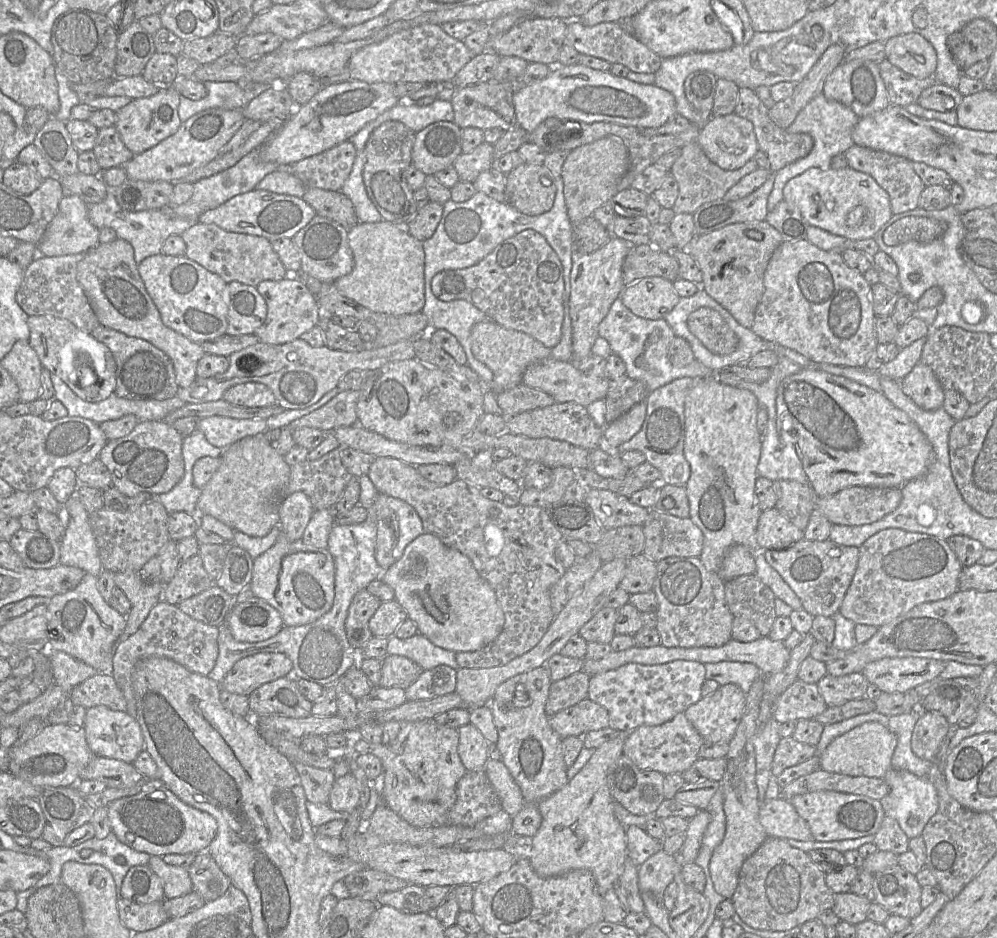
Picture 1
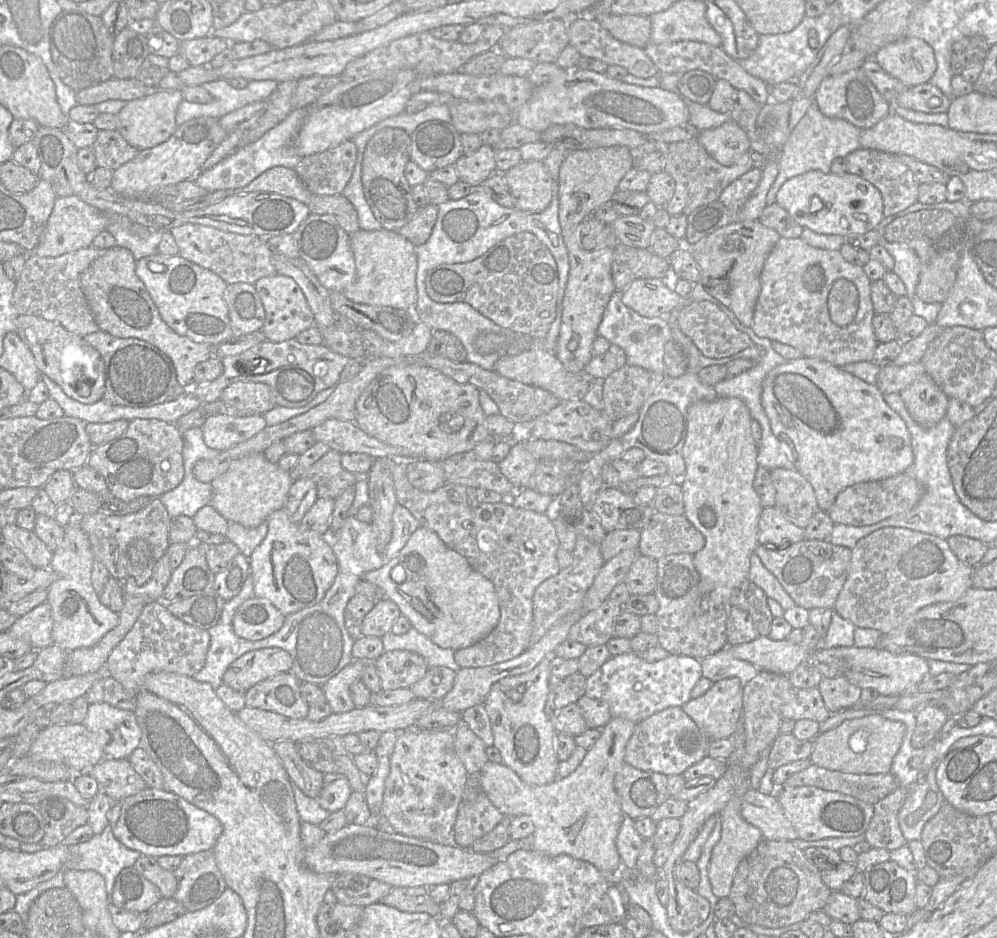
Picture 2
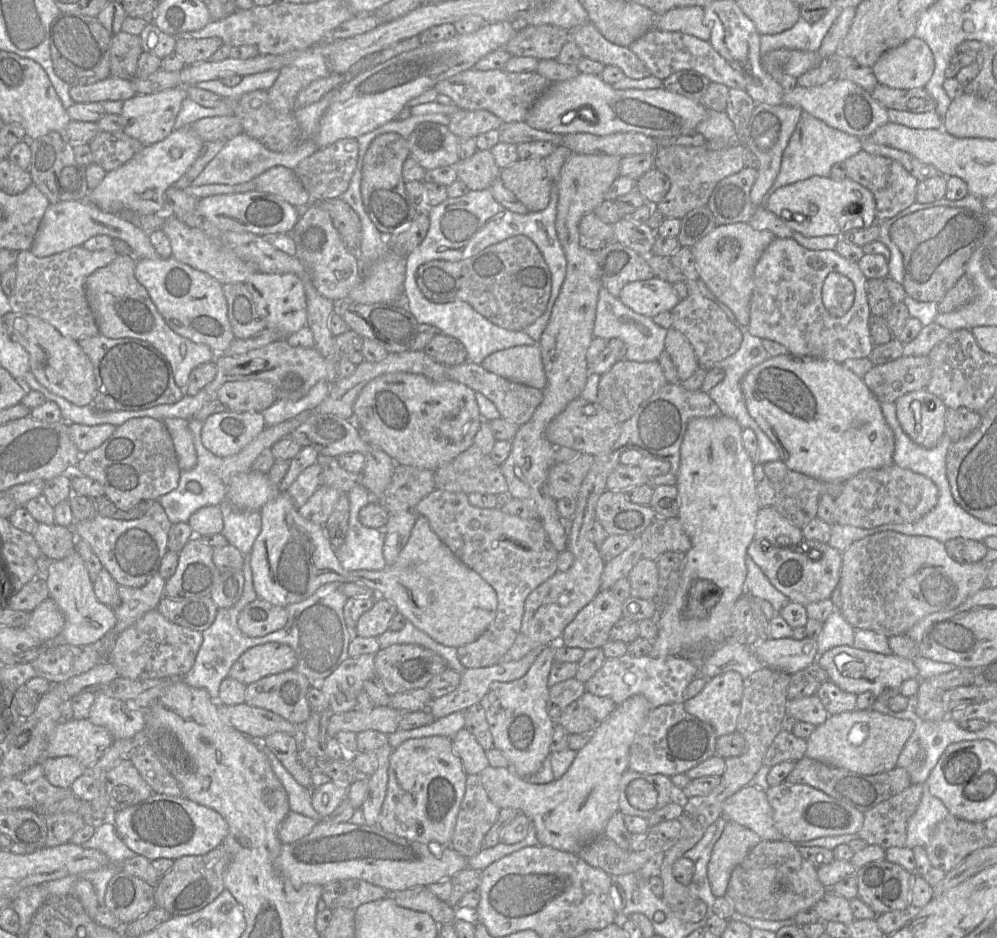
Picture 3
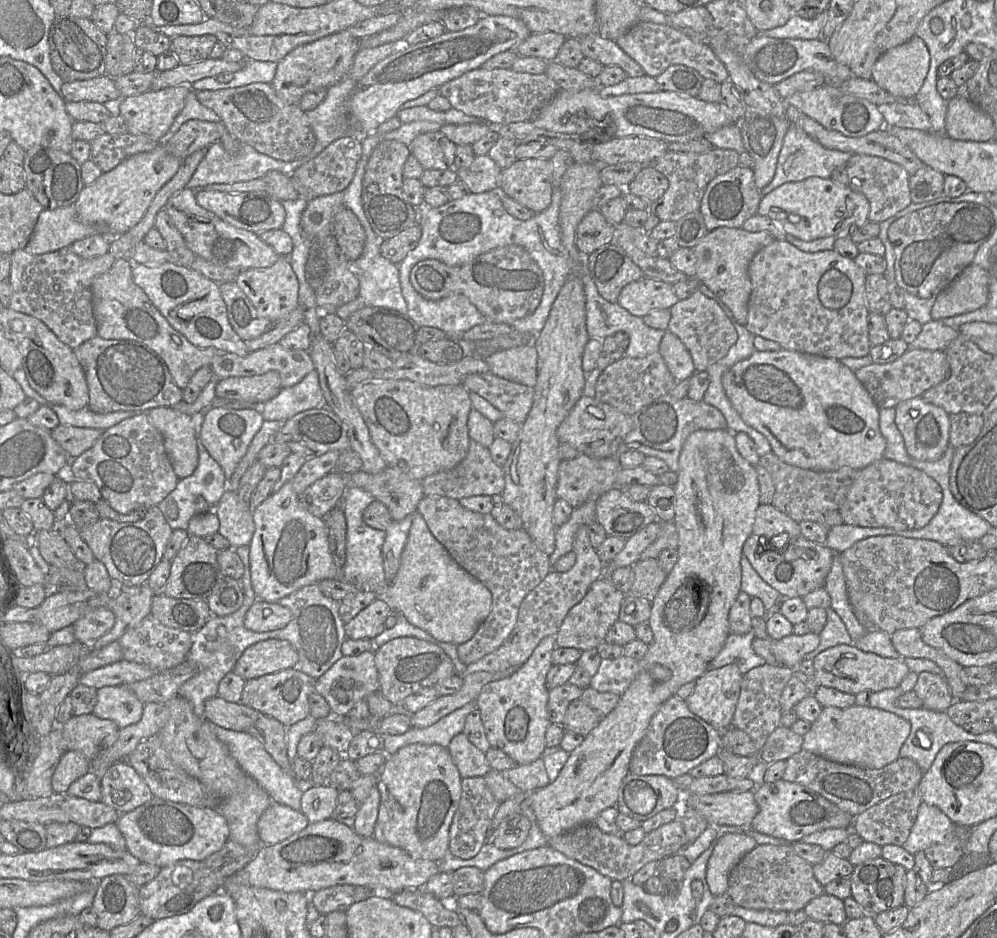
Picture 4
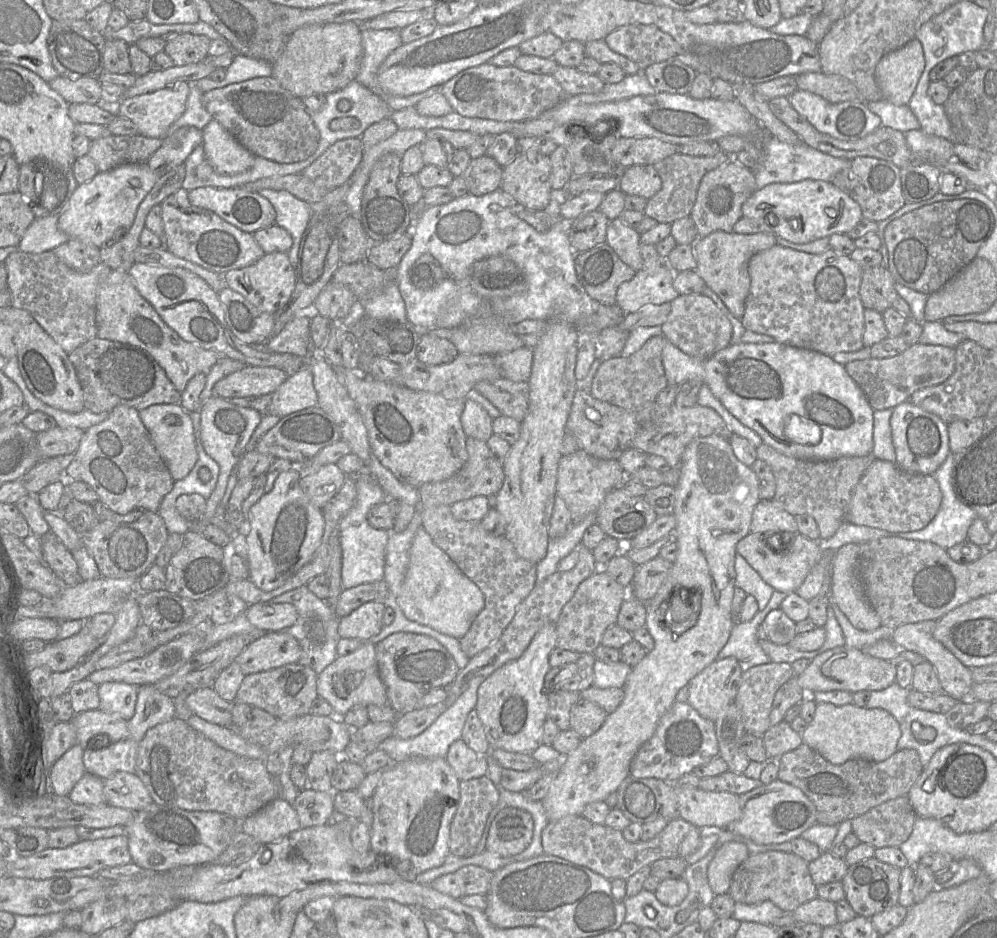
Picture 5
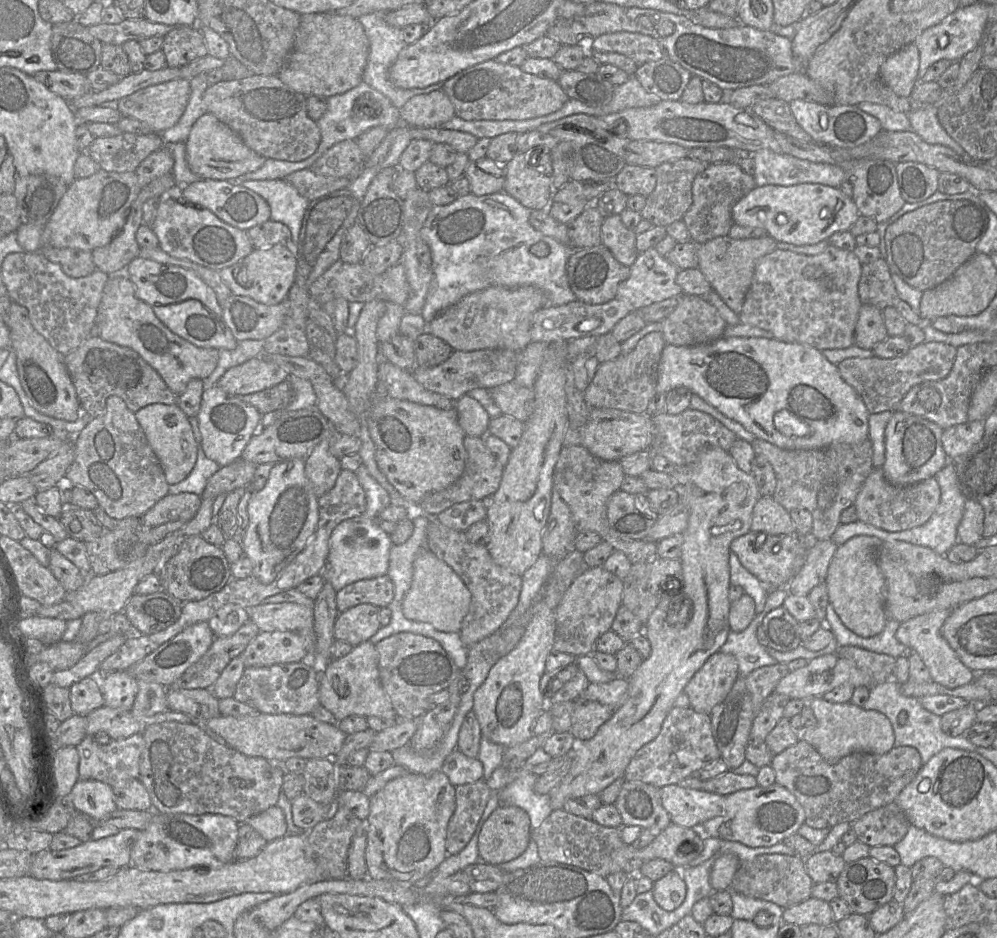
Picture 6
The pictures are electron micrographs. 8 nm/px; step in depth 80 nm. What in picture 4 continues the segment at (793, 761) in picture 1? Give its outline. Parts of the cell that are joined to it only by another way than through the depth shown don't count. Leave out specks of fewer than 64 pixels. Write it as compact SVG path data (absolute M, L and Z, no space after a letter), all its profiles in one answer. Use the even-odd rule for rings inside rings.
M780 725L768 736L760 752L760 760L767 765L780 760L786 761L800 752L802 746L803 737L801 735Z

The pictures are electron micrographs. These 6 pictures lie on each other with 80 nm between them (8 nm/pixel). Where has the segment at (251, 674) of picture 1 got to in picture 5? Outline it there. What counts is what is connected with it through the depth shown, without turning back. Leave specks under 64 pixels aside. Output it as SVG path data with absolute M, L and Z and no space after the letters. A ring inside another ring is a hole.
M270 631L252 641L236 657L244 675L298 663L302 648L298 640L285 631Z

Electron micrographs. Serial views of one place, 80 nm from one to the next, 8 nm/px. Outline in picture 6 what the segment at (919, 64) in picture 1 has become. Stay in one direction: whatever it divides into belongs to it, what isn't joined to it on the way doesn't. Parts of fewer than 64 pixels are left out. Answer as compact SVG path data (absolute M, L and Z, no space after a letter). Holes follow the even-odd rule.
M913 42L887 57L880 67L880 78L896 95L909 98L918 79L919 64L919 50Z

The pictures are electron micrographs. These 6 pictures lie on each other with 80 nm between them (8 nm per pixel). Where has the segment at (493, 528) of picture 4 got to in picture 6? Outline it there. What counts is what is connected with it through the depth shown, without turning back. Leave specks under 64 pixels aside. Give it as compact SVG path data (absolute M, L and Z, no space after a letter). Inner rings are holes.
M436 517L429 518L427 527L427 541L428 549L430 549L437 558L444 561L454 570L454 572L461 578L471 593L469 610L463 618L459 632L462 643L467 648L470 648L486 637L494 634L502 627L519 601L522 587L522 576L496 564L492 559L486 545L470 543L466 539L464 532L453 530L444 526L437 520Z

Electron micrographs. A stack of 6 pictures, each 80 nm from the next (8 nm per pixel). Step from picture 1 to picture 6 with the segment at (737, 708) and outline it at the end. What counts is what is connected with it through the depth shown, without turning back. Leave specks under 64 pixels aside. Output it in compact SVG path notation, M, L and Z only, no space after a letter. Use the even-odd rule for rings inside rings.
M718 651L693 675L683 692L688 696L691 708L709 715L727 697L738 676L736 658Z

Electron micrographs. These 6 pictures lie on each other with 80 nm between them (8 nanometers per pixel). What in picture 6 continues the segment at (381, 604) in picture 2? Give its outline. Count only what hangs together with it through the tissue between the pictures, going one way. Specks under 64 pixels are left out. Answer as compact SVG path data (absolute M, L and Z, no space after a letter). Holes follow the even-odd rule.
M359 604L340 612L334 625L334 638L353 647L369 640L381 627L379 607Z

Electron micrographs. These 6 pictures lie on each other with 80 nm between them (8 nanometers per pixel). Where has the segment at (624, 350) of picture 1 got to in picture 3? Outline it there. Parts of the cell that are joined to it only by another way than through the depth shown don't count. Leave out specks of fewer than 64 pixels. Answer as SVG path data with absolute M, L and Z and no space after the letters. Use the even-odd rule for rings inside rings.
M604 287L599 291L593 336L609 341L618 338L624 342L627 351L625 359L634 362L657 361L664 351L668 330L653 322L652 318L639 315L625 306L619 298L611 295Z

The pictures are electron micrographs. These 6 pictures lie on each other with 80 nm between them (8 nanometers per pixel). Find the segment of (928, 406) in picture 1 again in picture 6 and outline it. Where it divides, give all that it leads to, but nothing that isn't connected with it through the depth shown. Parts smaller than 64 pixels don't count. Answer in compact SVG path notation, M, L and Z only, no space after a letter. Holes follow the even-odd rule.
M894 410L885 428L885 462L881 468L886 480L908 486L934 477L949 461L942 446L943 431L929 420Z

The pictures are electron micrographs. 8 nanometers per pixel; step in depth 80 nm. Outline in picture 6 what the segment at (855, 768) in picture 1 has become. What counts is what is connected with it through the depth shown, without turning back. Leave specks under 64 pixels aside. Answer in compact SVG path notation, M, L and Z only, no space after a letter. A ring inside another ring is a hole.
M822 697L807 700L816 718L816 725L801 732L801 739L813 746L829 764L836 764L841 758L855 752L884 754L894 745L894 731L891 722L883 713L865 710L851 702L832 703Z

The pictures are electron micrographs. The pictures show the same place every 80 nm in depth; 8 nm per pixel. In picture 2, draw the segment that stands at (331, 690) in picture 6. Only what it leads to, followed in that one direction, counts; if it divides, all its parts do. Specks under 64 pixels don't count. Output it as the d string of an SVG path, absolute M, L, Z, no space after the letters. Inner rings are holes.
M354 659L321 686L326 701L334 713L344 713L355 708L350 695L350 686L355 681L361 680L367 662L374 661Z

